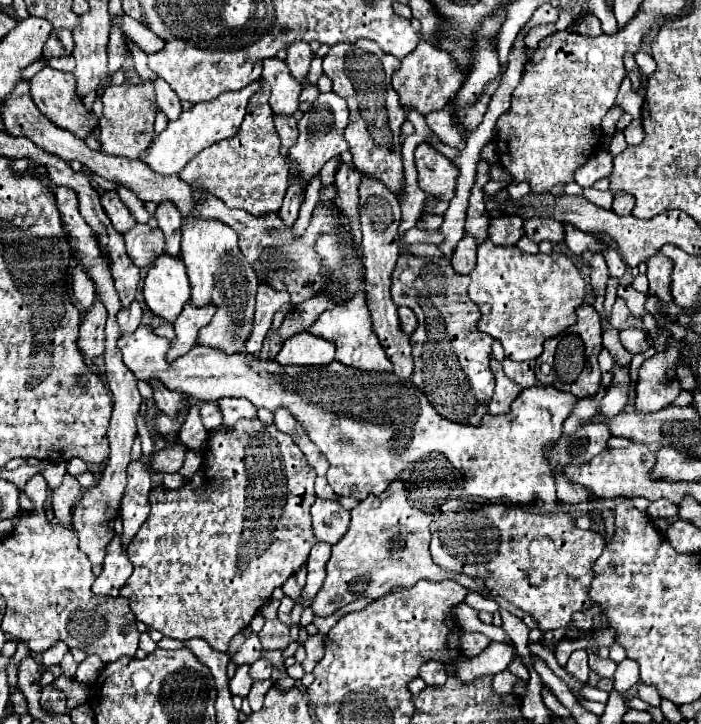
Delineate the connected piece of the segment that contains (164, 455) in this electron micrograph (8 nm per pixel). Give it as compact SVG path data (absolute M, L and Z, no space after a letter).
M177 442L177 444L169 446L169 448L163 448L163 450L159 450L157 454L151 456L151 470L179 472L179 468L185 462L187 452L189 452L189 448L183 442Z

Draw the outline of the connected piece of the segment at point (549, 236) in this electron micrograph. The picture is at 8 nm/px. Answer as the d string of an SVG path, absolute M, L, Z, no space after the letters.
M541 218L525 220L525 236L537 244L543 240L549 240L551 244L559 244L565 240L563 222L549 220L549 218L547 220L541 220Z

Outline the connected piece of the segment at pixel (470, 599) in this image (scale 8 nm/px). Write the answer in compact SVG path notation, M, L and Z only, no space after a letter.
M469 592L465 597L464 602L478 611L484 610L492 614L499 611L499 605L497 602L484 598L477 593Z

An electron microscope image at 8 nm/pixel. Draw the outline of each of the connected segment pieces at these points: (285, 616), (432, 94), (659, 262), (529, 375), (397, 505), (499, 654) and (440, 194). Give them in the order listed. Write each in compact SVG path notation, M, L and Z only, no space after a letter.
M284 596L282 600L280 601L280 606L278 609L278 619L283 622L287 623L290 619L290 614L292 611L292 608L294 607L294 602L290 598L287 598L287 596Z
M421 40L413 54L405 56L401 62L401 68L393 74L393 88L399 94L399 100L403 106L415 108L421 114L429 114L433 110L443 110L449 98L463 86L465 74L457 68L457 62L453 56L445 50L439 50L431 42Z
M655 254L647 262L647 278L649 278L649 292L657 294L661 300L661 312L665 314L665 304L671 302L669 298L669 270L673 268L669 258L663 254Z
M505 358L503 360L503 370L521 388L529 388L529 386L535 386L537 384L537 380L535 380L535 360L515 362L511 358Z
M401 478L393 480L379 496L367 496L351 510L351 526L341 542L333 544L331 558L325 566L325 582L315 596L311 608L315 616L329 616L341 606L359 598L383 598L395 588L411 588L419 580L441 582L457 580L467 590L487 592L483 582L441 570L429 554L429 522L431 514L415 508L407 498L407 488Z
M491 642L481 654L467 658L459 664L455 676L463 684L471 684L477 678L483 676L495 676L497 672L503 672L513 662L513 650L511 646L503 642Z
M419 144L414 154L417 168L419 188L443 202L453 198L457 170L451 160L447 160L441 152L437 152L431 144Z

